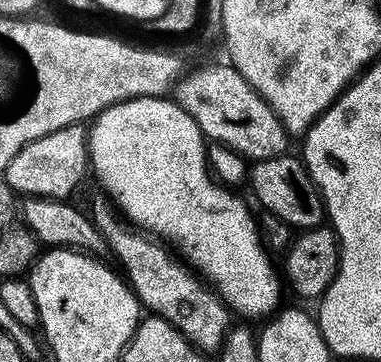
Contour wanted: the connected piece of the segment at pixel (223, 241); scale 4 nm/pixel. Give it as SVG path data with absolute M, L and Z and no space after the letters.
M143 96L137 100L124 100L120 104L115 104L101 112L99 116L91 121L88 128L88 159L90 161L91 171L96 172L100 179L100 184L104 187L103 195L118 209L119 215L127 220L129 225L143 230L161 241L167 242L211 287L223 303L227 304L233 313L241 312L244 316L264 316L268 318L277 311L280 300L281 277L278 275L278 268L272 265L273 257L269 249L265 248L264 241L260 239L260 229L258 227L257 217L252 216L248 209L246 201L240 197L233 189L224 187L219 183L215 176L208 171L208 150L202 141L202 133L199 128L195 127L190 118L190 114L178 110L175 101L170 98L161 98L158 96Z

